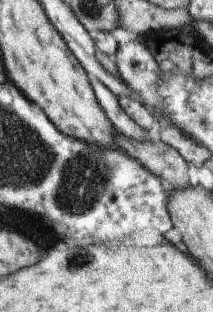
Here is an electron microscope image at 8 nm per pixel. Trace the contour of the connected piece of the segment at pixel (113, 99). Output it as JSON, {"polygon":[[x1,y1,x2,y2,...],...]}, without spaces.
{"polygon":[[91,77,89,79,89,84,93,89,93,94,95,95,98,105,111,123,112,129,123,133,126,137,134,138,135,140,144,140,145,142,151,140,148,138,146,131,139,125,136,125,134,121,126,115,126,112,117,102,118,97,105,85,102,85,101,81]]}

